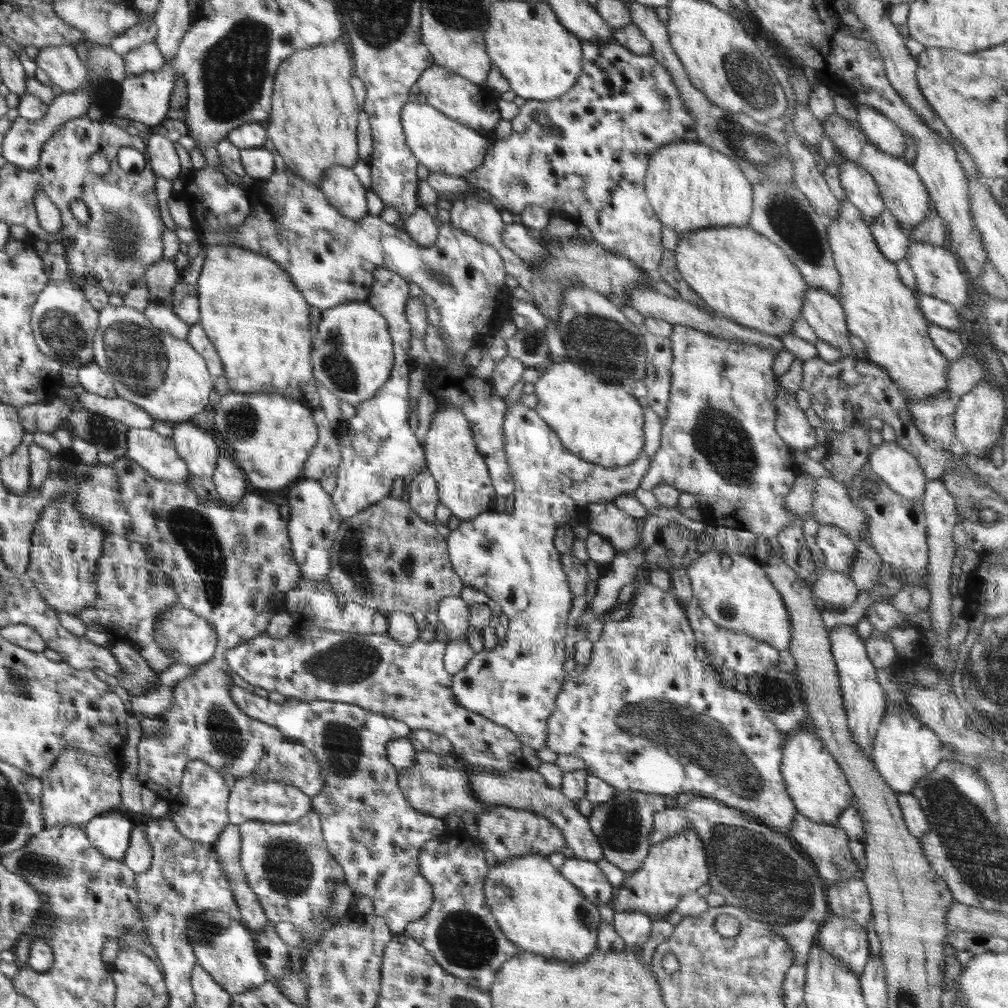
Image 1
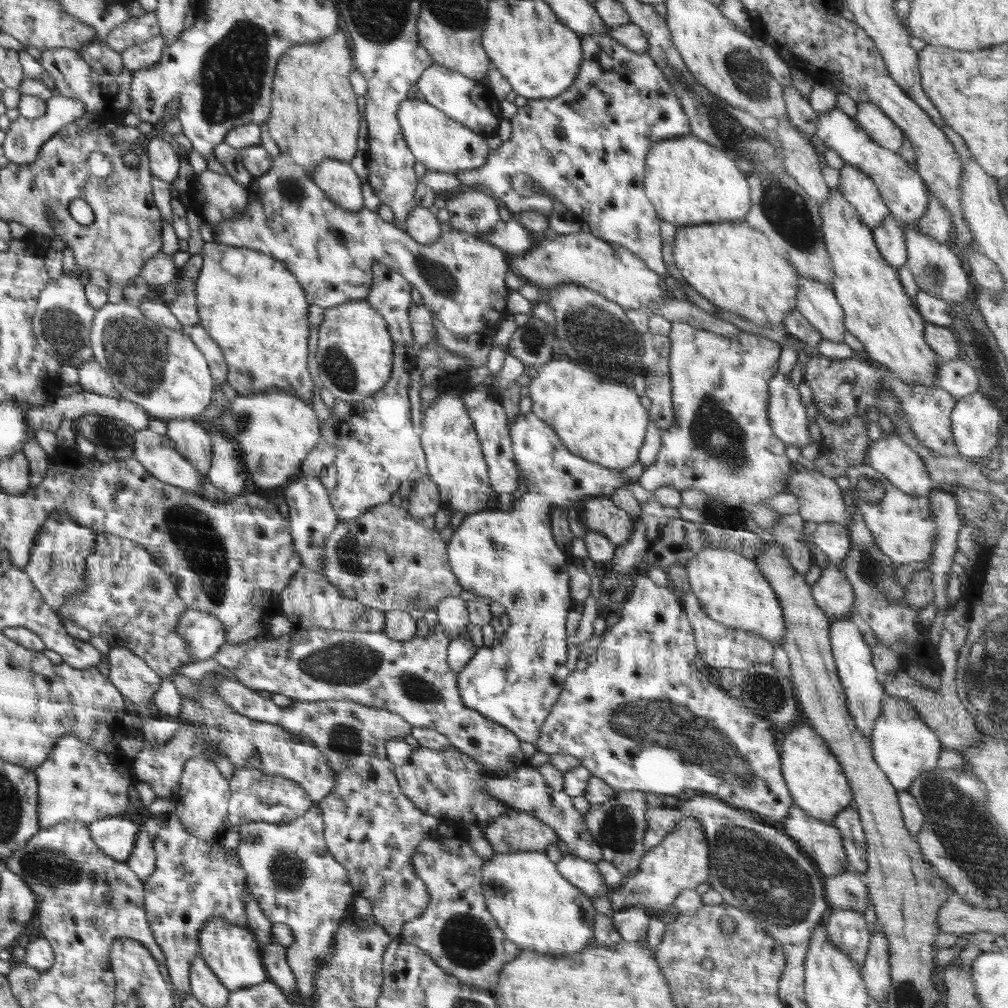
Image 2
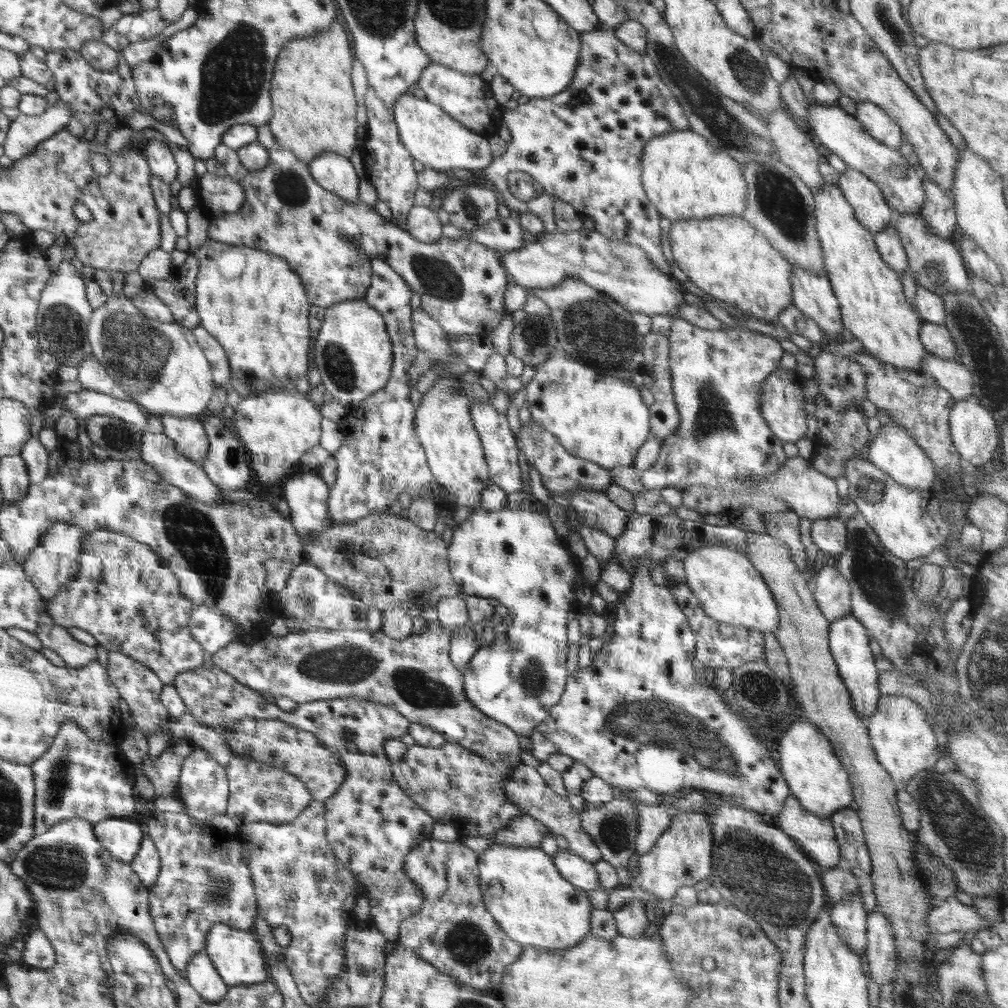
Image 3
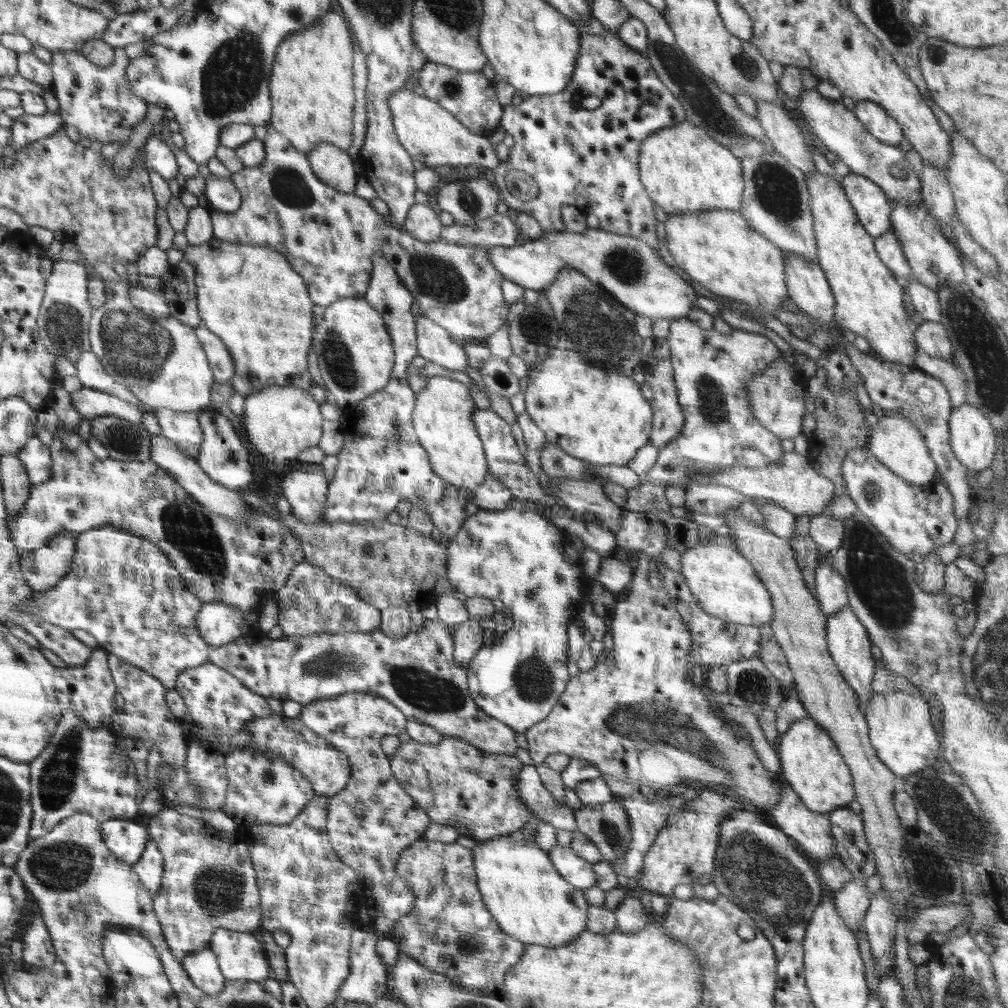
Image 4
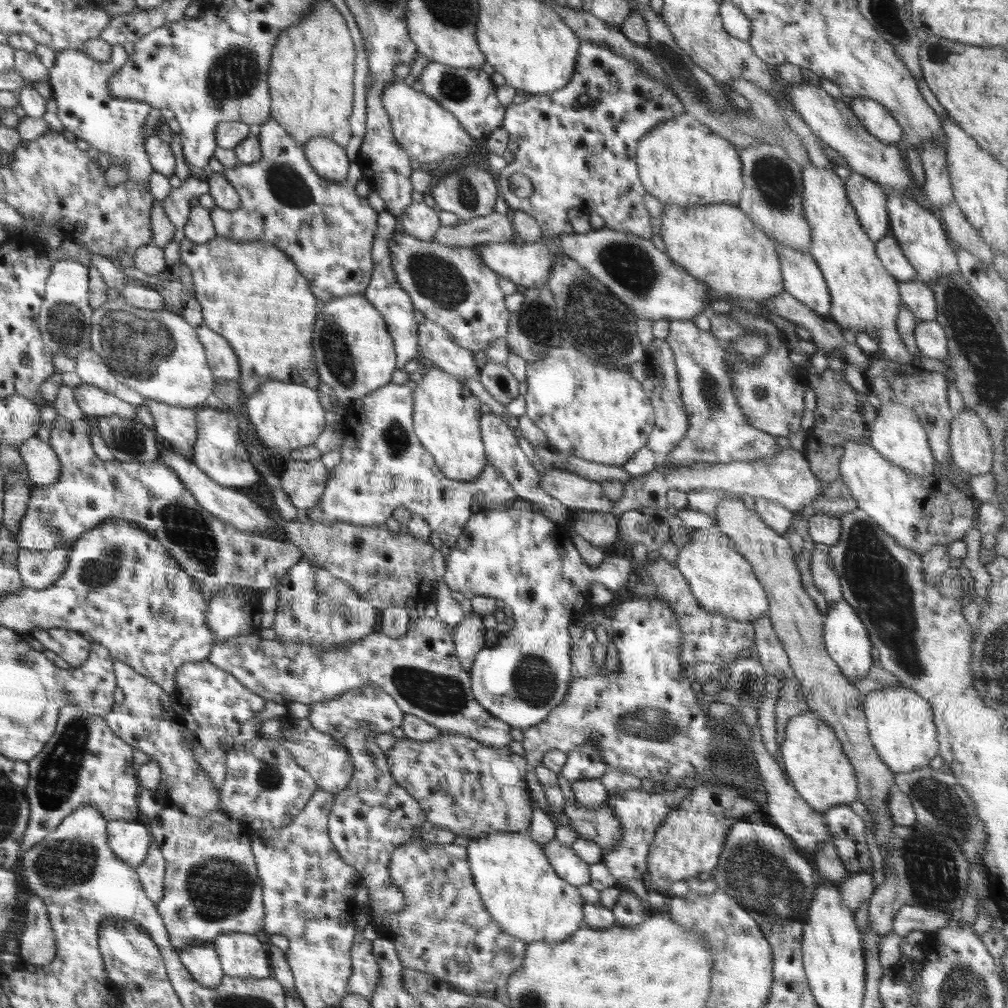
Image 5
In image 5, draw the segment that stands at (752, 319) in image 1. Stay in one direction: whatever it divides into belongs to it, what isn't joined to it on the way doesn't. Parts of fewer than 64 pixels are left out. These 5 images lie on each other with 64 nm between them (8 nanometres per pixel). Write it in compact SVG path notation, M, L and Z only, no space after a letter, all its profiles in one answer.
M732 203L680 206L664 205L660 235L672 262L698 277L718 294L766 301L784 291L779 256L774 241L754 225L739 205Z

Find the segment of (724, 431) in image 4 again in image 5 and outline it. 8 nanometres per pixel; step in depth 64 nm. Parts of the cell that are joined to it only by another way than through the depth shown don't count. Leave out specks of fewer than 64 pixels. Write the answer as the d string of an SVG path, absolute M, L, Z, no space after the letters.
M669 320L669 333L668 336L665 338L665 341L670 345L672 349L673 356L675 357L675 366L678 372L679 377L679 384L681 389L681 400L686 409L687 416L688 416L688 429L686 435L670 452L668 452L668 456L664 458L664 462L660 464L660 467L664 467L664 465L680 465L682 466L692 466L696 464L696 462L703 462L703 463L728 463L732 461L756 461L756 459L760 459L760 457L770 457L774 455L774 453L778 453L780 451L781 446L778 444L778 441L774 439L774 437L770 434L764 433L763 431L758 431L756 428L750 427L748 423L746 423L745 417L741 414L740 408L738 408L737 403L735 402L733 396L733 389L731 384L731 379L729 376L729 367L727 366L727 356L729 354L735 354L737 357L742 357L747 364L753 364L753 360L757 360L758 357L763 356L765 352L768 350L768 342L764 340L764 338L758 338L758 336L742 336L742 338L738 338L732 346L728 346L726 351L722 351L720 348L720 344L718 344L718 340L714 338L714 334L711 331L704 331L700 330L692 320Z

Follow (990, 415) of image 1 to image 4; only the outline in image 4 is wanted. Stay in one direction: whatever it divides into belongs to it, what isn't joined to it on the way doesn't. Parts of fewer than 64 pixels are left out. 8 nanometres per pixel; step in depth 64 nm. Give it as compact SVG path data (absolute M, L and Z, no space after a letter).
M974 406L953 408L949 419L950 446L960 464L969 470L987 471L996 456L995 433Z

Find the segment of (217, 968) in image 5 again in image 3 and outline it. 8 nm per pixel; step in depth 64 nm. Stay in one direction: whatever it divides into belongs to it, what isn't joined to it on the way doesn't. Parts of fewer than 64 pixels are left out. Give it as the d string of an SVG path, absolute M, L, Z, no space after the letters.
M204 950L197 952L190 958L184 976L190 986L200 993L202 999L206 999L210 1003L220 1001L228 991L228 986L222 981L210 955Z

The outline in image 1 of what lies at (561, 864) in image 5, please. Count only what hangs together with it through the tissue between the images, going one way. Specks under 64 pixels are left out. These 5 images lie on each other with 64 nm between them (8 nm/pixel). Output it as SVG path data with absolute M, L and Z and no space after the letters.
M575 856L568 858L559 872L595 906L602 903L610 905L612 902L616 888L606 881L605 875L594 862Z

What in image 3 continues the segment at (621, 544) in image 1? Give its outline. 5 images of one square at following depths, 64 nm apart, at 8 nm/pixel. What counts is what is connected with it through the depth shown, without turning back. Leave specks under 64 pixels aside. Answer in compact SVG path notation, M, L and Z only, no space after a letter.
M575 490L567 496L567 500L578 516L584 512L590 514L592 528L606 532L614 540L624 533L629 514L613 504L605 493L597 490Z

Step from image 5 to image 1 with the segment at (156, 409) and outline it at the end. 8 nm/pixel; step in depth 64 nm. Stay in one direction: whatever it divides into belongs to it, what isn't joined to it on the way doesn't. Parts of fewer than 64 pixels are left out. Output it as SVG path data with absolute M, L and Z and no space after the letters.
M190 420L173 424L172 427L171 439L178 455L188 465L190 474L212 477L218 459L216 436L212 431L195 426Z

